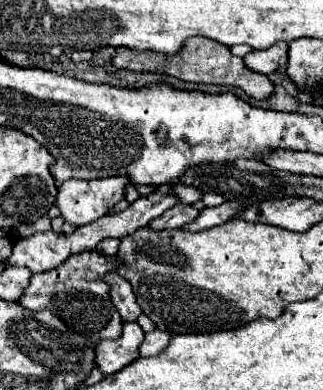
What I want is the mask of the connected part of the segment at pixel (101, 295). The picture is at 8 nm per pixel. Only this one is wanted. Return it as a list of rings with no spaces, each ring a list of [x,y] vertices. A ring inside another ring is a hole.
[[[98,251],[70,257],[58,269],[32,277],[18,303],[30,311],[50,309],[56,317],[66,321],[66,327],[72,333],[80,333],[88,347],[96,347],[104,339],[118,339],[122,333],[122,317],[110,301],[110,285],[104,281],[104,277],[116,271],[120,265],[122,261],[118,257],[106,257]]]

